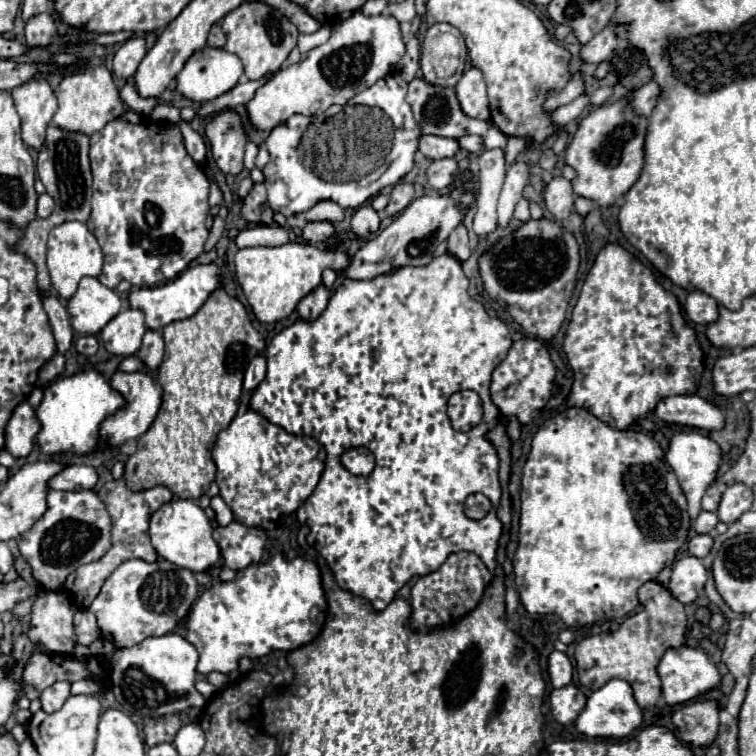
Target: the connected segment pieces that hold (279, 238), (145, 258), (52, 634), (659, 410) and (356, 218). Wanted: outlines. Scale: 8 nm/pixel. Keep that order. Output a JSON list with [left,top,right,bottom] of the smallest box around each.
[[236,224,290,248],[86,118,210,290],[28,590,76,654],[656,394,724,430],[352,206,380,238]]

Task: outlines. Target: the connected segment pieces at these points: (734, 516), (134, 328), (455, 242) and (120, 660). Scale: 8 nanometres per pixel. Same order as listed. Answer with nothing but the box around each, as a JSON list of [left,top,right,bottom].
[[718,484,752,522],[100,308,146,358],[448,224,470,262],[108,634,206,718]]

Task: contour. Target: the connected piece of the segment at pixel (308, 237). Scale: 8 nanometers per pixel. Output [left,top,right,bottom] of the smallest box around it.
[302,222,334,244]

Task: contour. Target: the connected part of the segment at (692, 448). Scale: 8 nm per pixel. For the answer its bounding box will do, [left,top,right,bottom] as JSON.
[666,430,720,520]

